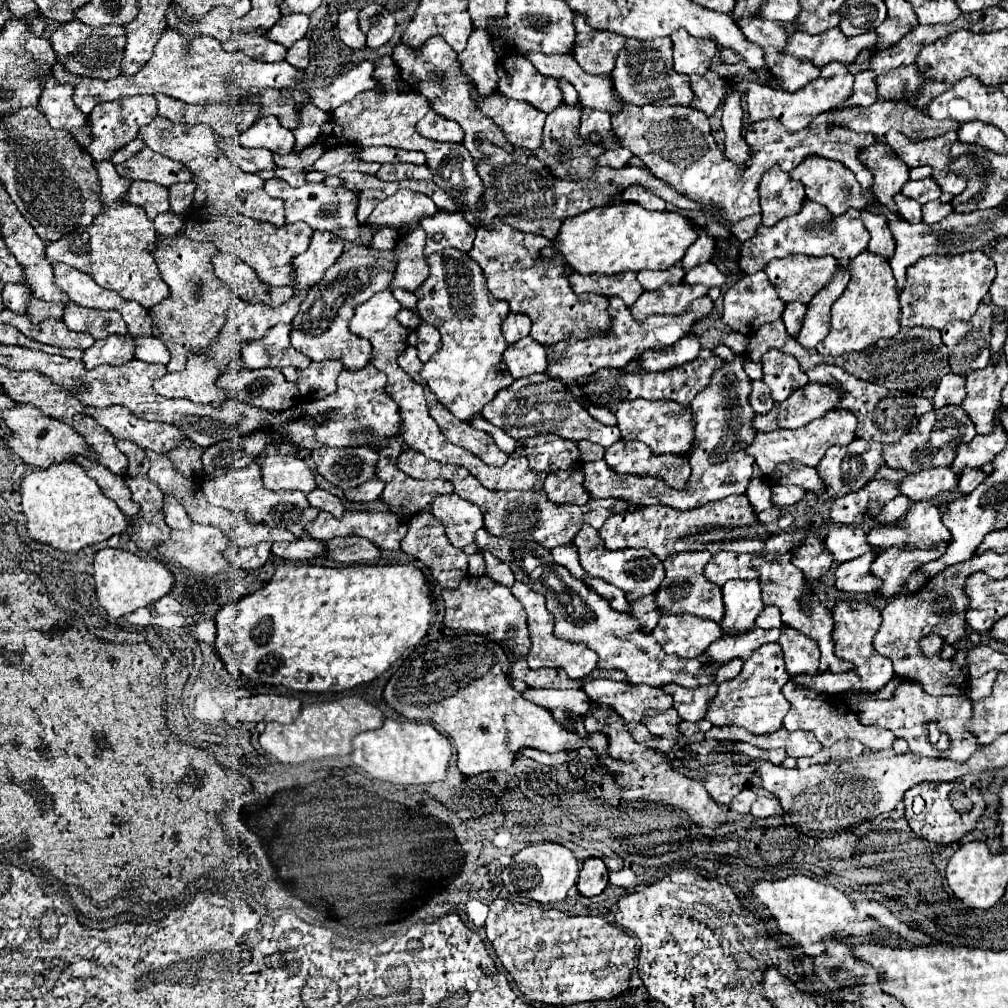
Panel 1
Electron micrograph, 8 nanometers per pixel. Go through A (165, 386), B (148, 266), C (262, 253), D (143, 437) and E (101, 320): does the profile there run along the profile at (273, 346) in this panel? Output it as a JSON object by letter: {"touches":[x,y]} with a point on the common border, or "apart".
{"A":{"touches":[263,336]},"B":"apart","C":"apart","D":"apart","E":"apart"}

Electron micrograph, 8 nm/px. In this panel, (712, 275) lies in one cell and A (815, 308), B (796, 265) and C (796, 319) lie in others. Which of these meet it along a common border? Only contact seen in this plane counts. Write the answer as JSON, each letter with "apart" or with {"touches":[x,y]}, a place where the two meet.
{"A":"apart","B":"apart","C":"apart"}

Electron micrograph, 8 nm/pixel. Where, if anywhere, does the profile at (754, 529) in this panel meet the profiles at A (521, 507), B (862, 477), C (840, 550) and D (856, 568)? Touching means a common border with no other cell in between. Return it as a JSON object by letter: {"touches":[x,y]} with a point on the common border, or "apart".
{"A":{"touches":[620,512]},"B":"apart","C":"apart","D":"apart"}

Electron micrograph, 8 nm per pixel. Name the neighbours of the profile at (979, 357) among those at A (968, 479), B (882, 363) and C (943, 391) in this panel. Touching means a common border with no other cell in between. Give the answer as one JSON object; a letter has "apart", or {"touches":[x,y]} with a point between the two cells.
{"A":"apart","B":{"touches":[947,350]},"C":{"touches":[957,373]}}

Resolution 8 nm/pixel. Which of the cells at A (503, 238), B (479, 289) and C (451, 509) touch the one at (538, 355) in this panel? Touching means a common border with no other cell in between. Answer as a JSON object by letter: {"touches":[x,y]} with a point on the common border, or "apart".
{"A":{"touches":[536,341]},"B":{"touches":[504,363]},"C":"apart"}

